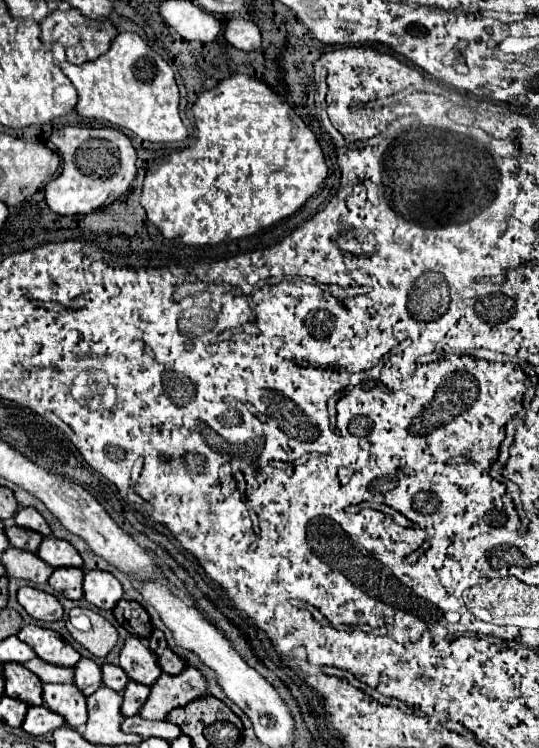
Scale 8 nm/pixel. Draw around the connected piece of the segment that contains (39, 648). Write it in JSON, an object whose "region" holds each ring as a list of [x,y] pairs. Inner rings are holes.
{"region":[[[37,624],[23,626],[17,634],[19,640],[29,644],[39,658],[57,666],[75,666],[81,660],[81,654],[61,638],[59,632],[41,628]]]}

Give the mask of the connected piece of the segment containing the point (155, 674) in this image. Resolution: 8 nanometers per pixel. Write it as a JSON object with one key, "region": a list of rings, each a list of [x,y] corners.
{"region":[[[129,636],[125,640],[119,656],[119,666],[129,674],[131,680],[147,686],[155,684],[155,680],[163,674],[159,668],[159,660],[155,660],[151,648],[147,648],[147,644],[137,636]]]}

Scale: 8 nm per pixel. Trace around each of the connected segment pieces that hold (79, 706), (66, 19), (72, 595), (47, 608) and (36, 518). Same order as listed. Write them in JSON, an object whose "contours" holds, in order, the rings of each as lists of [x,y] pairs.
{"contours":[[[[43,684],[45,706],[61,714],[65,722],[77,730],[83,730],[87,722],[87,698],[75,684]]],[[[75,8],[65,10],[65,12],[55,10],[41,22],[41,40],[43,42],[59,42],[65,48],[67,60],[71,64],[83,64],[83,62],[95,60],[97,56],[105,54],[115,36],[117,36],[117,28],[113,26],[111,20],[87,20]]],[[[55,568],[55,572],[49,578],[49,586],[57,592],[61,592],[69,600],[81,600],[83,598],[83,570],[81,568]]],[[[25,586],[25,588],[21,588],[17,592],[17,600],[27,610],[27,614],[33,616],[35,620],[53,622],[53,620],[61,620],[63,618],[61,602],[53,594],[47,594],[43,590]]],[[[21,508],[13,518],[15,518],[15,524],[17,524],[17,526],[35,530],[35,532],[39,532],[39,534],[43,534],[43,536],[49,536],[49,534],[51,534],[49,524],[45,522],[45,518],[43,518],[35,508]]]]}

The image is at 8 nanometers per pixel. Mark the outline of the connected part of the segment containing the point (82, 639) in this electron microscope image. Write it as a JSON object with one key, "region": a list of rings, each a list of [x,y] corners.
{"region":[[[83,608],[81,612],[91,618],[93,628],[91,628],[89,632],[81,632],[81,630],[73,628],[73,626],[67,622],[67,630],[69,630],[71,636],[73,636],[81,646],[85,646],[93,656],[105,658],[105,656],[117,646],[117,630],[115,630],[115,626],[113,626],[111,622],[107,622],[103,616],[99,616],[97,612],[89,610],[89,608]]]}

